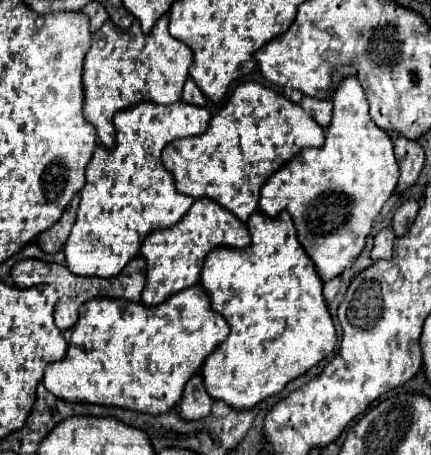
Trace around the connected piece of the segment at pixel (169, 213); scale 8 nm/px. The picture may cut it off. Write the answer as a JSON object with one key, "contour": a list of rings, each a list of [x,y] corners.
{"contour":[[[139,102],[135,106],[129,106],[121,112],[115,114],[115,146],[105,148],[97,146],[91,162],[87,164],[85,170],[85,186],[79,192],[81,202],[77,210],[77,220],[71,228],[71,234],[65,242],[65,258],[67,258],[67,268],[77,274],[77,276],[101,276],[101,278],[111,278],[117,276],[123,266],[139,254],[141,242],[153,228],[167,228],[173,226],[181,216],[191,208],[195,202],[191,196],[181,196],[173,184],[173,178],[169,176],[169,170],[161,162],[161,150],[173,142],[175,138],[183,136],[195,136],[207,130],[209,126],[209,110],[193,104],[173,102],[173,104],[155,104],[155,102]]]}

